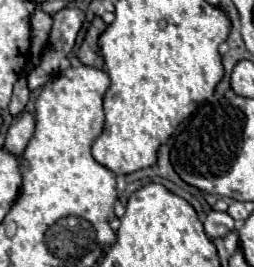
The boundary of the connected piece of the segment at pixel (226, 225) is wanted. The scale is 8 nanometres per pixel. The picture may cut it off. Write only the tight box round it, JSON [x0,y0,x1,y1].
[204,211,234,239]

